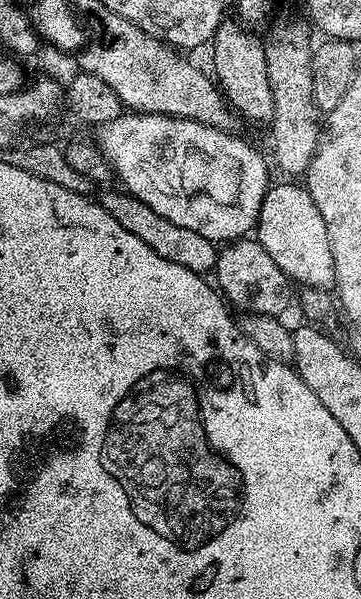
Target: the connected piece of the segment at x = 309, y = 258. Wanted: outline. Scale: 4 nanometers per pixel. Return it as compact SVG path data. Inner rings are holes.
M274 183L270 187L257 220L255 238L275 258L275 264L289 275L290 281L329 290L334 287L337 274L327 226L308 188L297 184Z

